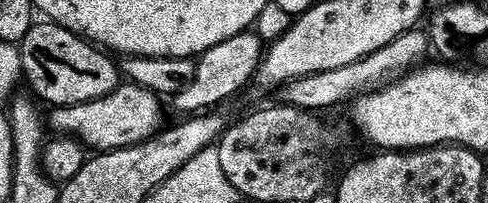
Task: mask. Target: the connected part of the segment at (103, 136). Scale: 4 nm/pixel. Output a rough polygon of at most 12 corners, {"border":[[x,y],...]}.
{"border":[[120,82],[96,100],[55,106],[54,132],[101,152],[161,129],[159,95]]}

